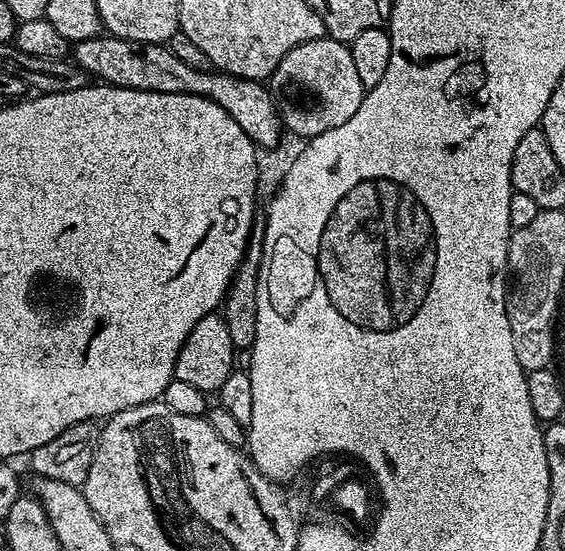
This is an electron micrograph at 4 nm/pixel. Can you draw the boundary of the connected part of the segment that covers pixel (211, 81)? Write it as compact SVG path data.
M108 33L72 44L71 59L94 80L111 87L130 87L136 91L155 93L187 93L215 101L217 107L231 113L233 123L239 125L258 148L273 147L283 136L281 115L273 93L264 82L240 79L234 75L214 73L212 70L194 69L160 43L140 43L117 39Z

